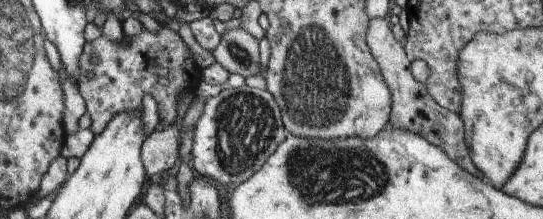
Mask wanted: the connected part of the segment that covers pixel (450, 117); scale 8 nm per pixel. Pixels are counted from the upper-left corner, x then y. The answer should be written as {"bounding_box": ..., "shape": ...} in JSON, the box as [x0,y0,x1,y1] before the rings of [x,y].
{"bounding_box":[366,17,484,179],"shape":[[[375,17],[368,22],[366,31],[366,42],[381,68],[386,84],[389,86],[392,95],[392,108],[390,113],[390,125],[395,129],[405,129],[411,133],[417,133],[425,137],[431,145],[441,147],[447,157],[455,161],[465,171],[481,179],[484,175],[477,169],[471,159],[469,147],[465,143],[464,123],[458,112],[441,107],[427,91],[424,83],[415,80],[411,73],[411,62],[406,56],[404,46],[393,36],[392,24],[388,17]]]}

